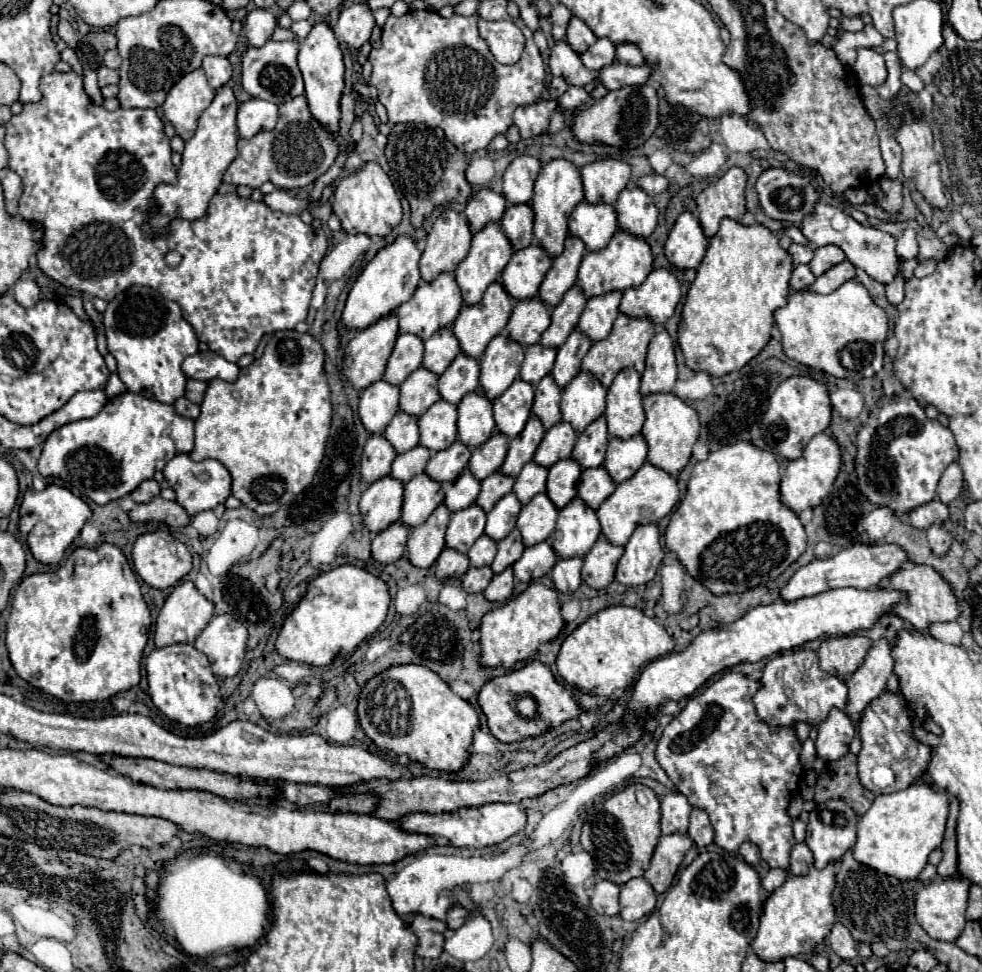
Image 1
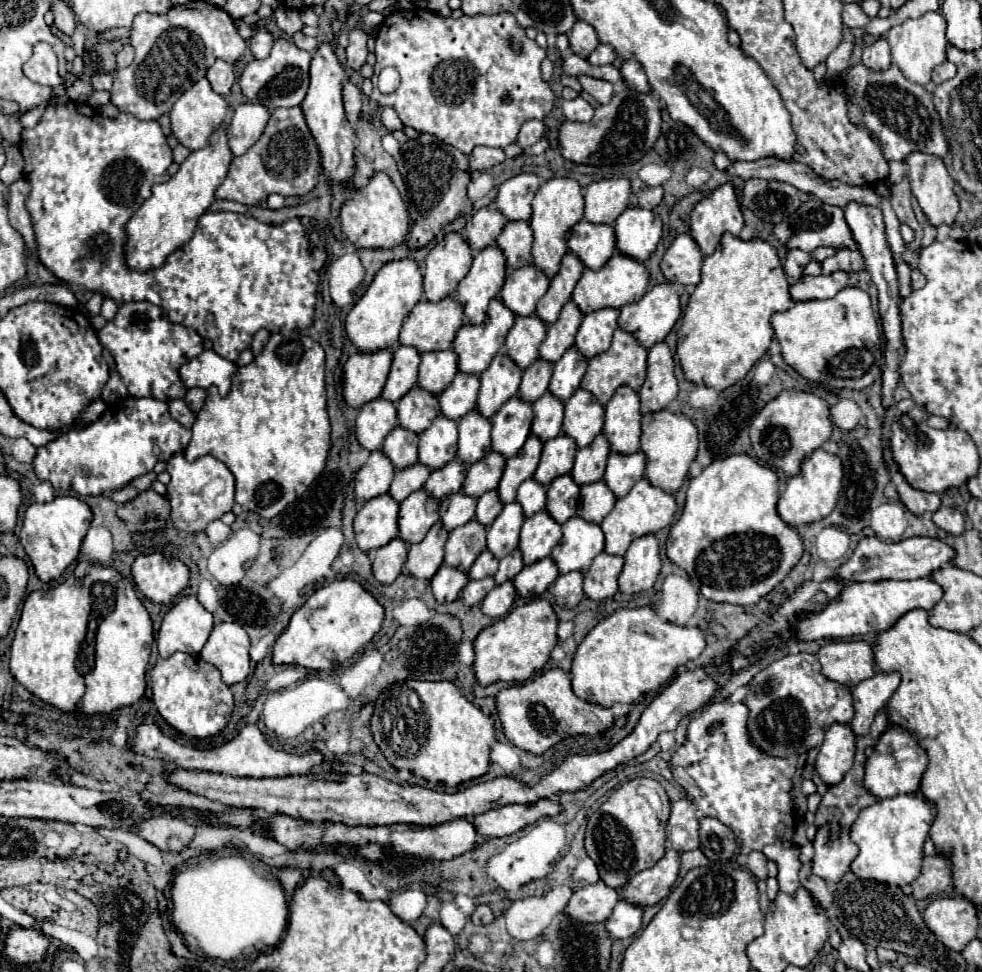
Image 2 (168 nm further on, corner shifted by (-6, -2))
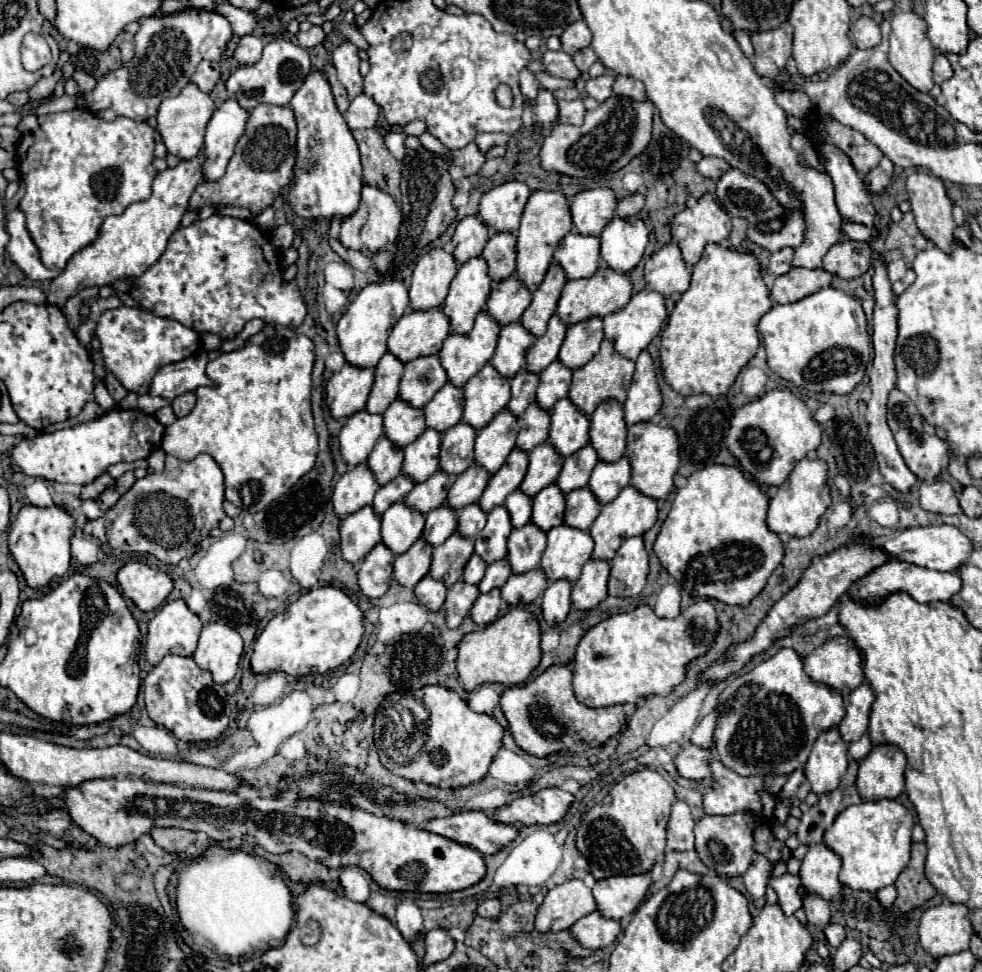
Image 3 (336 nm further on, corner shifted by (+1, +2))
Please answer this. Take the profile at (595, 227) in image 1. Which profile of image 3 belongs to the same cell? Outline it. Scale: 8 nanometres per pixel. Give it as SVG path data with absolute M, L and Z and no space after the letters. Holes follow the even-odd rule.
M570 231L556 247L554 261L564 269L568 279L592 277L600 263L600 239Z

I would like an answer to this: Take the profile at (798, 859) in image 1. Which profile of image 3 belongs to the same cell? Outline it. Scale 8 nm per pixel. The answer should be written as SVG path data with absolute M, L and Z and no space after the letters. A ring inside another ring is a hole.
M804 893L802 903L804 903L802 909L808 917L808 923L816 925L818 929L824 929L830 921L830 903L814 893Z

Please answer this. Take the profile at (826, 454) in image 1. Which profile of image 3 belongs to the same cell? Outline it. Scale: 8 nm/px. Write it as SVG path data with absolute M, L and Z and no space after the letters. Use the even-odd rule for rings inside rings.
M802 459L796 463L788 479L778 487L774 499L770 499L768 509L768 527L778 535L806 537L810 535L824 511L830 507L830 487L828 487L828 465L822 459Z

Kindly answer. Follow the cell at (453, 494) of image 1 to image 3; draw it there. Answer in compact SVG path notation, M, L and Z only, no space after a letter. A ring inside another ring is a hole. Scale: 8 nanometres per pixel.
M440 505L426 513L426 527L424 527L424 537L430 541L432 547L442 545L458 527L458 517L456 511L450 505Z

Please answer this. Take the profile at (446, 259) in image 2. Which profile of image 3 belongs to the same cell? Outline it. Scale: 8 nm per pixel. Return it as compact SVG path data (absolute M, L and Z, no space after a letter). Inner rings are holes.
M430 249L414 267L410 283L410 307L430 309L444 303L448 295L448 285L458 273L458 263L452 253L444 249Z

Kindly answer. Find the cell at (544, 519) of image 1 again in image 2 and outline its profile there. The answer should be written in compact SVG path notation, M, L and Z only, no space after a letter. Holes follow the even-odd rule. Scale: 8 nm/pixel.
M541 511L525 519L519 537L523 563L531 565L533 561L541 561L541 557L549 557L551 549L557 545L559 539L561 539L561 525L555 523L547 511Z

